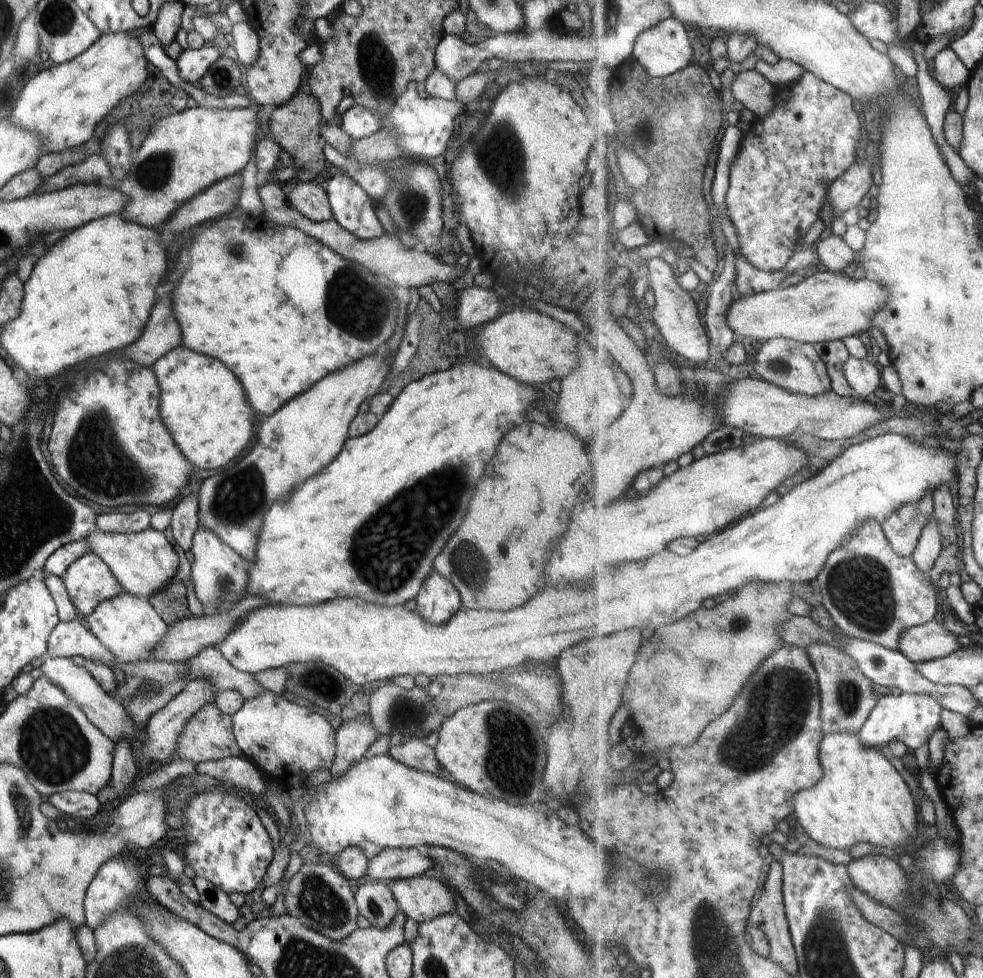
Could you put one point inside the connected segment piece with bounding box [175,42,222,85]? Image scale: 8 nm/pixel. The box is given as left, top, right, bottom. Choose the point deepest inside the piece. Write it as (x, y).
(192, 65)

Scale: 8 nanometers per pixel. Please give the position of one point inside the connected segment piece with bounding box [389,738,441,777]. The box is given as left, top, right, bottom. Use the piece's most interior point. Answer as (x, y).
(414, 753)

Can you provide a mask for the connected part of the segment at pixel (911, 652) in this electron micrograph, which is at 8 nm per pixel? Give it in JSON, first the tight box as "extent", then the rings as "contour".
{"extent":[899,620,960,664],"contour":[[[935,620],[902,635],[899,650],[916,664],[946,658],[960,648],[958,635]]]}

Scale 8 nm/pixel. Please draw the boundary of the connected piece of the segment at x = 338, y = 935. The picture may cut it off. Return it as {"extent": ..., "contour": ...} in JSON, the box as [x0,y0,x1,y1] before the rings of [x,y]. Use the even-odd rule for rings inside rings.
{"extent":[285,861,359,941],"contour":[[[307,861],[290,878],[288,888],[285,889],[286,914],[297,918],[304,926],[327,936],[330,940],[341,941],[358,928],[356,917],[359,912],[355,903],[355,891],[336,866]]]}

